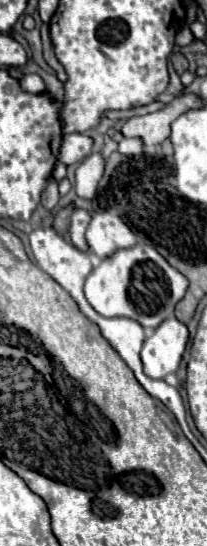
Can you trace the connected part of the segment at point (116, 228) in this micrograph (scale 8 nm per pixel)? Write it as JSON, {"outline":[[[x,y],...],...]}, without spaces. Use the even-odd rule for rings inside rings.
{"outline":[[[95,212],[95,218],[91,218],[87,228],[87,242],[91,254],[97,258],[107,258],[119,248],[135,246],[137,238],[117,214]]]}

